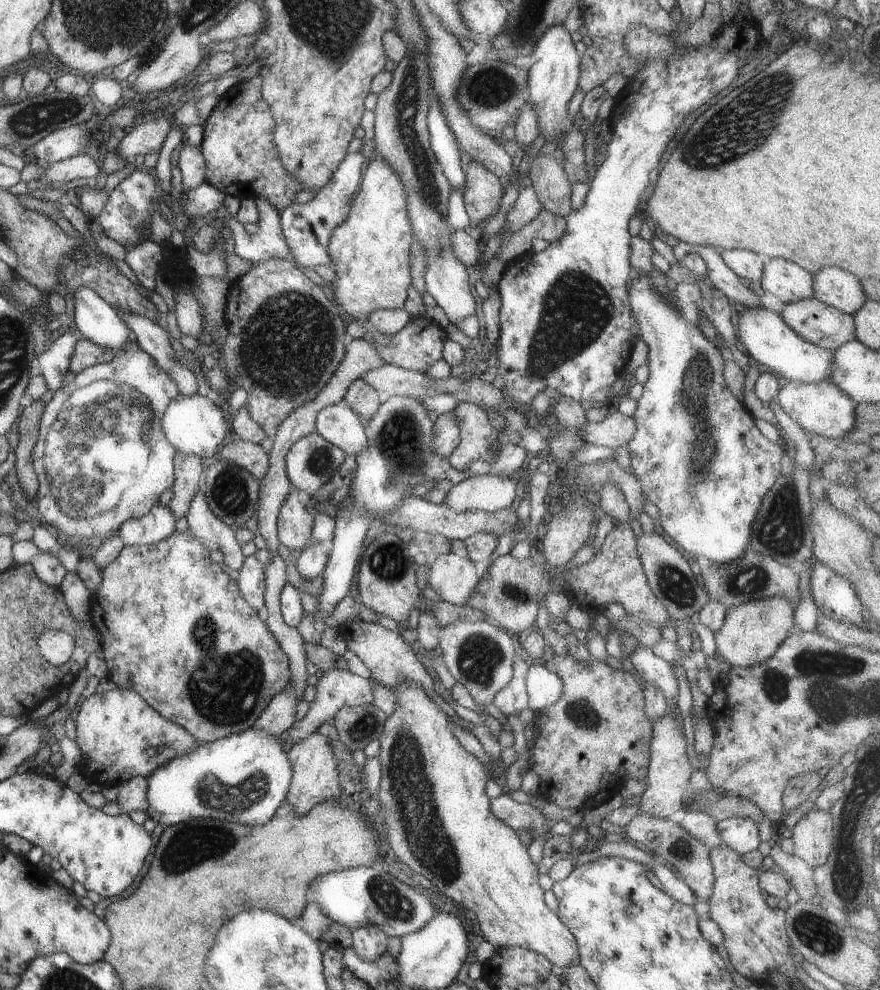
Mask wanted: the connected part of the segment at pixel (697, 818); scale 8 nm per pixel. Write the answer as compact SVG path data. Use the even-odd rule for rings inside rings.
M683 811L679 813L676 819L688 834L700 840L708 849L726 847L726 845L722 844L722 838L720 838L720 834L716 830L718 820L714 817L696 811Z

